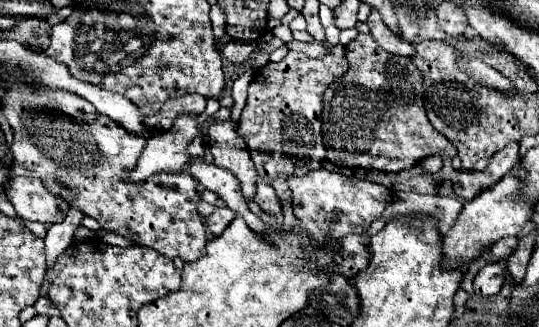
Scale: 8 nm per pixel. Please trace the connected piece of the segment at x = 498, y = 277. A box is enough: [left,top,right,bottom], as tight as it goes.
[473,263,505,295]

